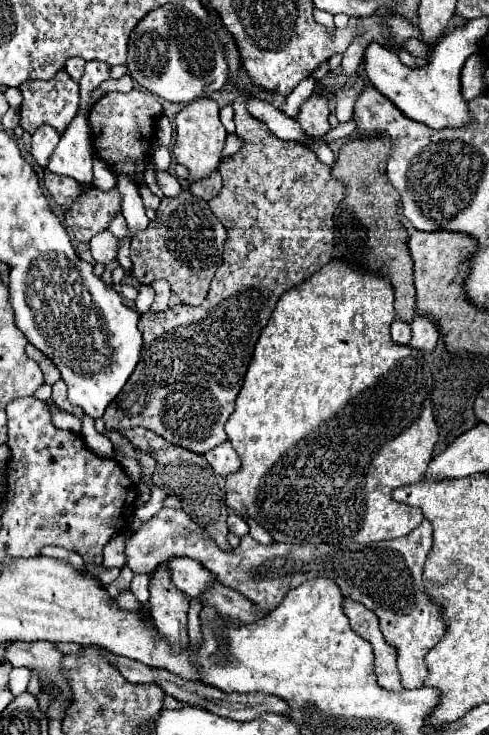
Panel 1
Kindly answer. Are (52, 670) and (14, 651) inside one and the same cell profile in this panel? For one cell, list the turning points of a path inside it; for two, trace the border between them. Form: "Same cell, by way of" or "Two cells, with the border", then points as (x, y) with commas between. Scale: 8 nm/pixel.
Same cell, by way of (40, 664)

